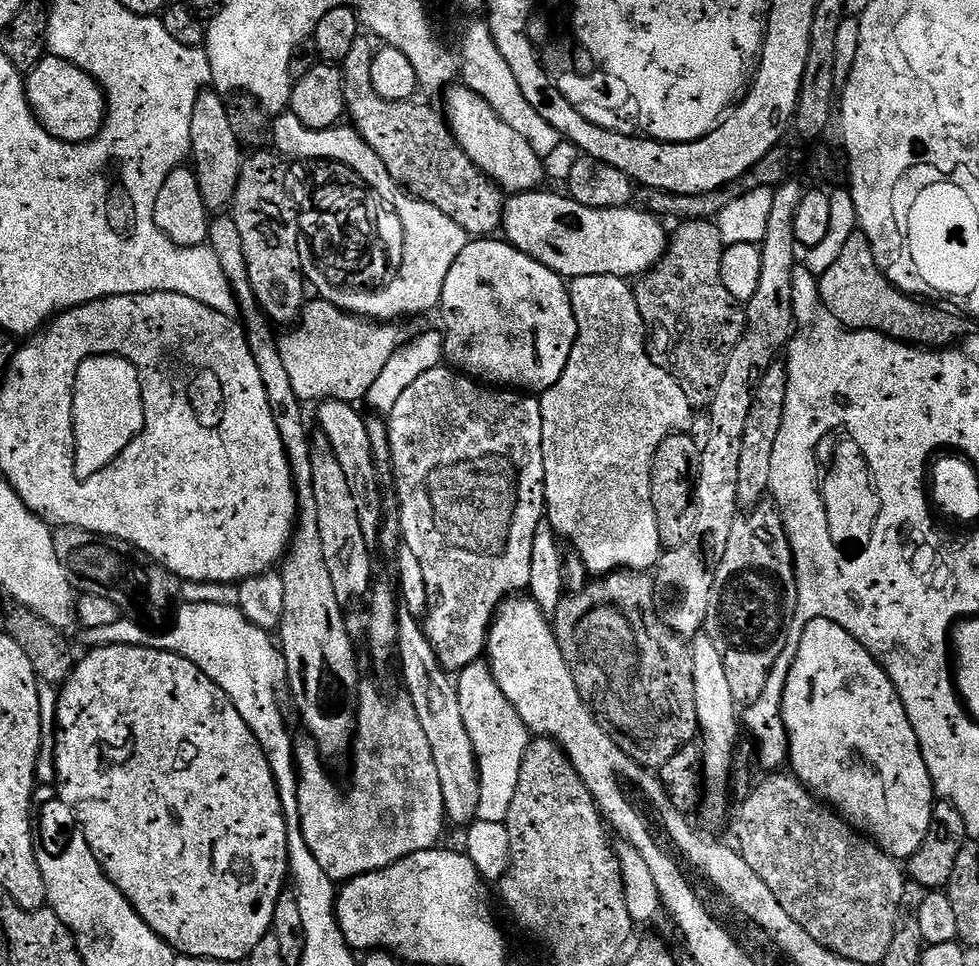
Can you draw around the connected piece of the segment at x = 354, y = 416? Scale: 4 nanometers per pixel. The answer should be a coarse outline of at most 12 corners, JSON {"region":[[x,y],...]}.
{"region":[[341,400],[318,405],[319,429],[346,474],[369,547],[384,502],[365,417]]}

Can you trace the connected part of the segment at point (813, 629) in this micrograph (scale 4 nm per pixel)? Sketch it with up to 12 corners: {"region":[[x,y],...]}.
{"region":[[838,622],[789,668],[787,763],[907,861],[934,793],[906,710]]}

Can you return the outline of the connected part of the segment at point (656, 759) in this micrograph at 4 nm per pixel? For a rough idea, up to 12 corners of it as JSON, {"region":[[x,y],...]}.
{"region":[[652,576],[565,595],[578,694],[634,763],[698,736],[694,662]]}

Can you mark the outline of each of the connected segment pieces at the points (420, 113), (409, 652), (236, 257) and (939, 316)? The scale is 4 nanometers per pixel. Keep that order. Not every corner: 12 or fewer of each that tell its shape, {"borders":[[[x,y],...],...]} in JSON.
{"borders":[[[373,41],[342,65],[351,127],[393,185],[469,237],[504,223],[505,193],[441,113],[387,100]],[[397,615],[406,698],[444,815],[477,819],[480,781],[455,683],[421,621]],[[231,215],[208,226],[292,467],[278,629],[321,757],[354,740],[356,648],[322,554],[312,441]],[[857,230],[819,276],[846,328],[944,350],[948,312],[911,300]]]}

